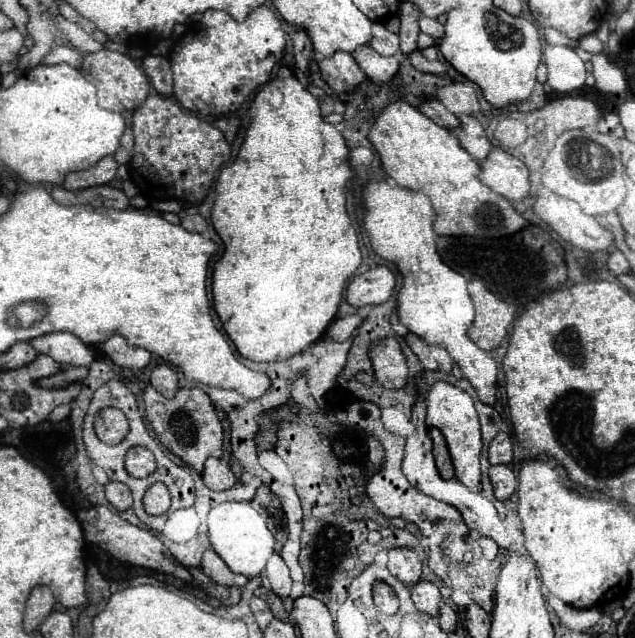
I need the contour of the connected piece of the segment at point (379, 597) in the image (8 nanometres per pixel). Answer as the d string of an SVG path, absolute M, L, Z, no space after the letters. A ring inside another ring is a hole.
M376 581L372 585L372 597L374 597L374 605L382 611L382 613L394 613L398 609L398 597L394 595L394 589L386 583L386 581Z

